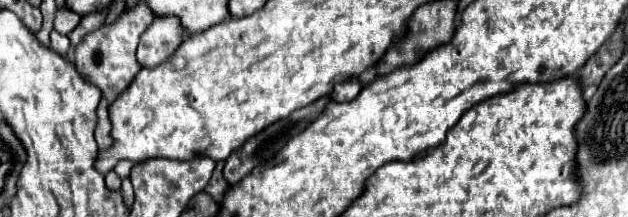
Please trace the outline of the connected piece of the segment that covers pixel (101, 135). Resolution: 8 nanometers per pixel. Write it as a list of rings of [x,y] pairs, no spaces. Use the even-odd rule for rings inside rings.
[[[102,100],[98,106],[98,124],[96,124],[96,132],[94,132],[100,150],[108,150],[114,144],[114,138],[110,136],[110,128],[112,128],[112,124],[108,118],[108,104],[106,104],[106,100]]]

